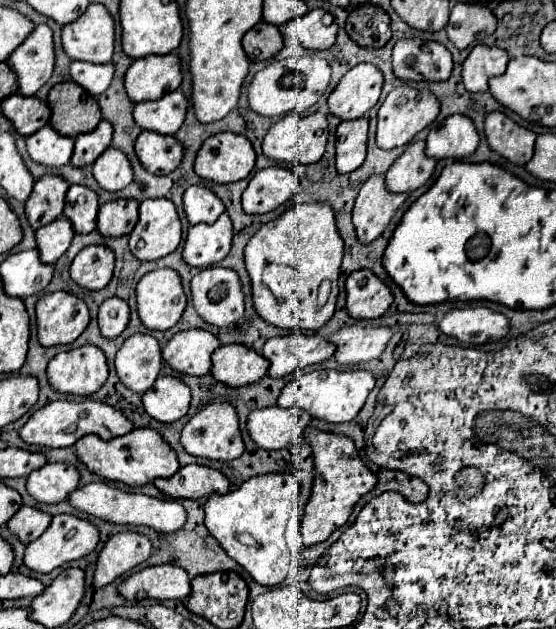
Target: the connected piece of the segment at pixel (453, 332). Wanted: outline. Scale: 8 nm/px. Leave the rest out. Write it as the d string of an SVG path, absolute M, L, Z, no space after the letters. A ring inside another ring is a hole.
M486 307L450 309L440 321L440 331L464 343L484 345L488 341L500 341L508 333L508 319Z

